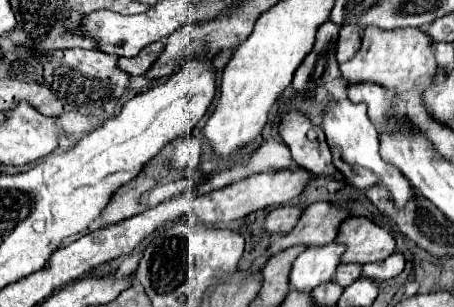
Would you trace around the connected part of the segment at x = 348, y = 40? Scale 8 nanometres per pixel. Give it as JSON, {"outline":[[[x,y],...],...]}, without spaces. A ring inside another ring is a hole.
{"outline":[[[341,27],[339,39],[337,39],[337,61],[345,63],[355,57],[355,51],[359,51],[361,45],[361,31],[359,27]]]}

